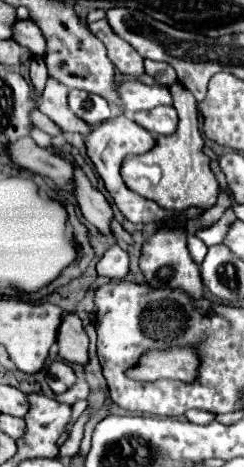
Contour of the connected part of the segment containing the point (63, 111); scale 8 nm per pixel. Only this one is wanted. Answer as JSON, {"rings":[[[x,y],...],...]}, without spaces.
{"rings":[[[50,76],[46,80],[46,88],[38,108],[64,132],[78,132],[82,136],[90,132],[90,126],[86,126],[78,116],[74,116],[74,112],[70,112],[68,88],[62,88],[62,84],[58,84],[58,80],[50,80]]]}

